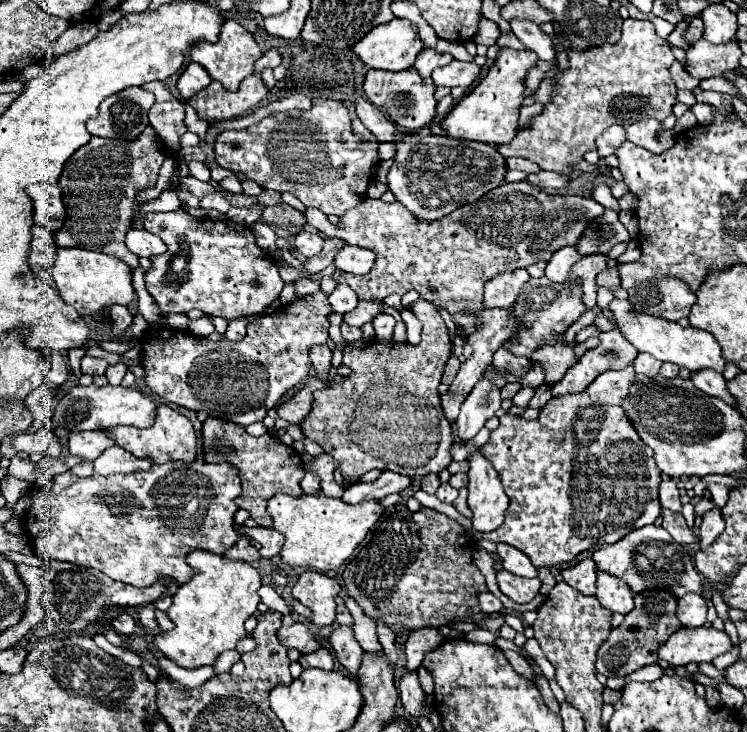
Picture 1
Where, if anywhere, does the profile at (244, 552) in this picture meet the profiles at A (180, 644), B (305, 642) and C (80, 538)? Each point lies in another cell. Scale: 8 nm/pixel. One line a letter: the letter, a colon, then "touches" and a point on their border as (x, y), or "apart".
A: touches (237, 559)
B: apart
C: touches (235, 540)

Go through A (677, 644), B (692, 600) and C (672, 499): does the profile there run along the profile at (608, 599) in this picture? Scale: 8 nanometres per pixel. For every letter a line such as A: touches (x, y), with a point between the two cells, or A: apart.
A: apart
B: apart
C: apart

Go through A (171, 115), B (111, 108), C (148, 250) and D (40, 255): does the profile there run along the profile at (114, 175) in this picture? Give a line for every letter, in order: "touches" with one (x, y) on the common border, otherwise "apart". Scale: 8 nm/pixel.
A: touches (158, 135)
B: touches (121, 138)
C: touches (127, 246)
D: touches (55, 240)

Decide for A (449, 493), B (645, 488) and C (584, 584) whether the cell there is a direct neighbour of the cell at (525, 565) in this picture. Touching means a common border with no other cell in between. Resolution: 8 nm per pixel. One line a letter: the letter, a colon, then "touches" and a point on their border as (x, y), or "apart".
A: apart
B: touches (521, 551)
C: apart

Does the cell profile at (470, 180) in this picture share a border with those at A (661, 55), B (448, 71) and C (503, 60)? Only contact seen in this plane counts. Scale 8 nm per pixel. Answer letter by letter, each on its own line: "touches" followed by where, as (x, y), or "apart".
A: touches (498, 151)
B: apart
C: touches (470, 140)

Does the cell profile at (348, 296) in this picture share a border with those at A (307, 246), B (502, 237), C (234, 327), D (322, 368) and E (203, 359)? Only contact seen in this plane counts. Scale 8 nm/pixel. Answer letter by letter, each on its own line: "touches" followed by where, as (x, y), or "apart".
A: apart
B: touches (352, 288)
C: apart
D: apart
E: touches (329, 303)

